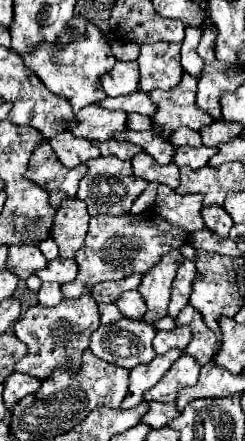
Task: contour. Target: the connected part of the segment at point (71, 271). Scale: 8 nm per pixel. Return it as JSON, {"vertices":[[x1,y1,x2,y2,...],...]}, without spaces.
{"vertices":[[56,257,54,261,48,263,46,269,36,271,36,275,38,275,42,281,56,281,56,283,64,285,64,283,76,279,76,275,78,275,78,265,76,265,74,259]]}

